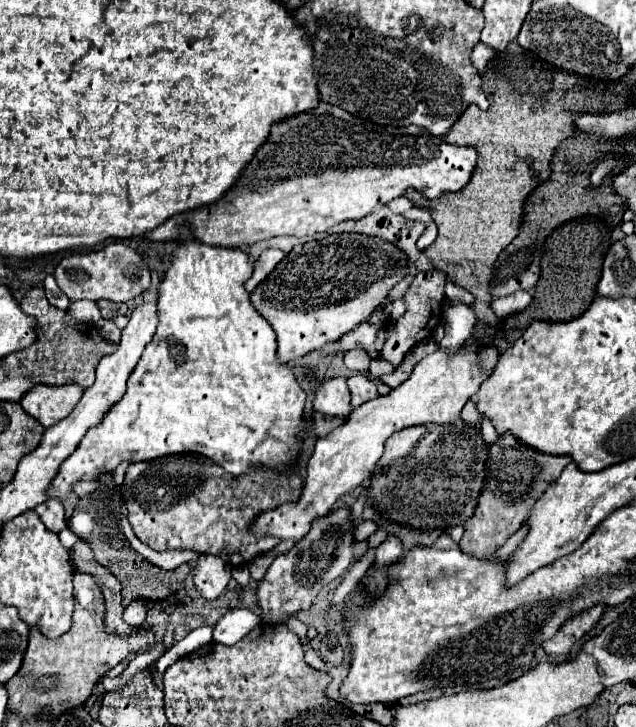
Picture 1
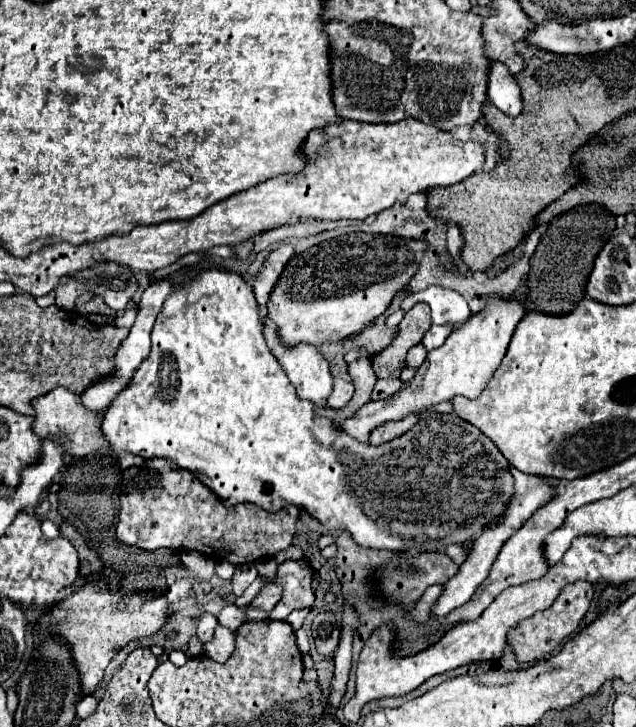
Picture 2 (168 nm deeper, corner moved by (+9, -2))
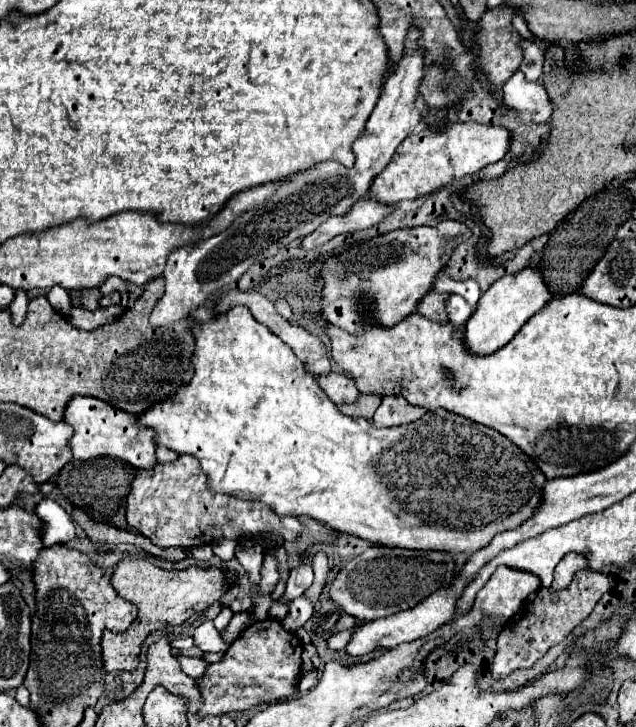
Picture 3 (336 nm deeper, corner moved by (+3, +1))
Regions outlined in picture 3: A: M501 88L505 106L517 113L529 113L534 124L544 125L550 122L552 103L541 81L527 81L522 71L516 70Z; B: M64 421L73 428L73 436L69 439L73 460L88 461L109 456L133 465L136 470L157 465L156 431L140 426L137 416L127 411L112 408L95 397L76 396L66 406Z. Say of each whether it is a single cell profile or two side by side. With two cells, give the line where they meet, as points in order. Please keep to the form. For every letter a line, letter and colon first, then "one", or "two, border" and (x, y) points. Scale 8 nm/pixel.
A: one
B: one

